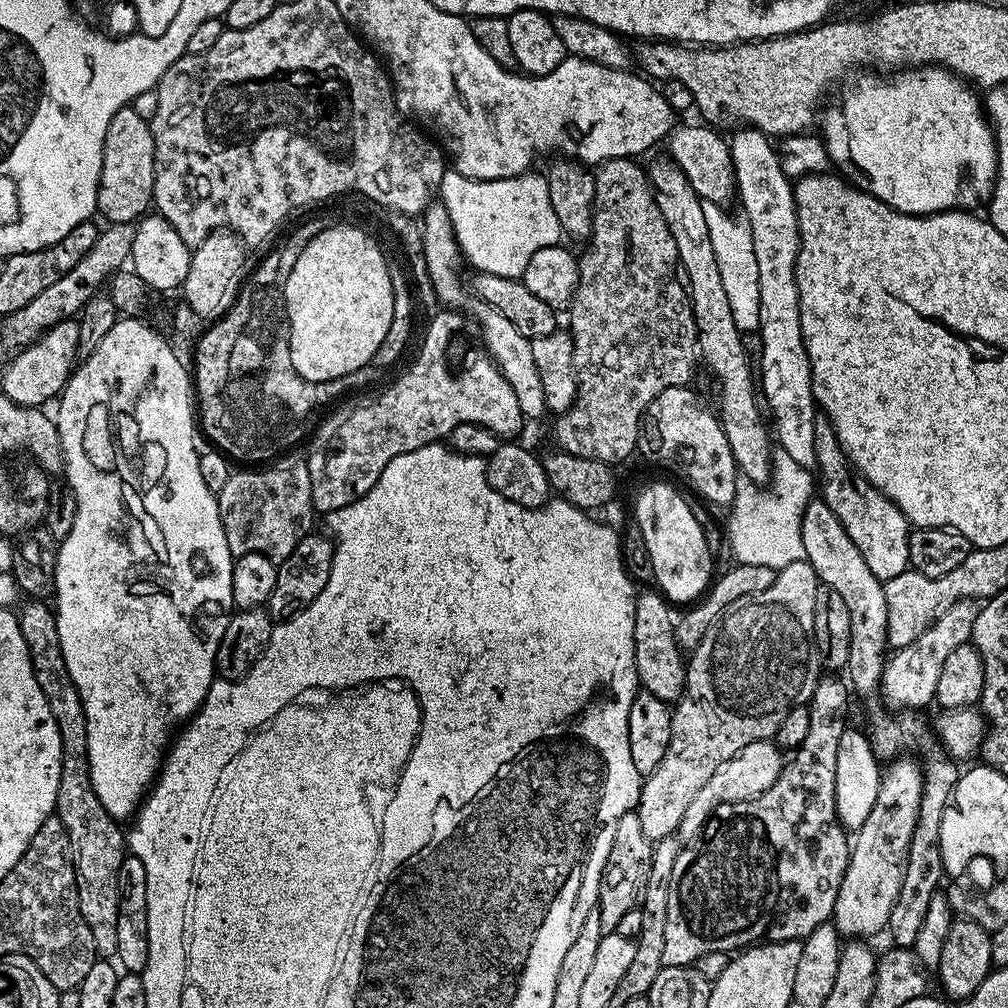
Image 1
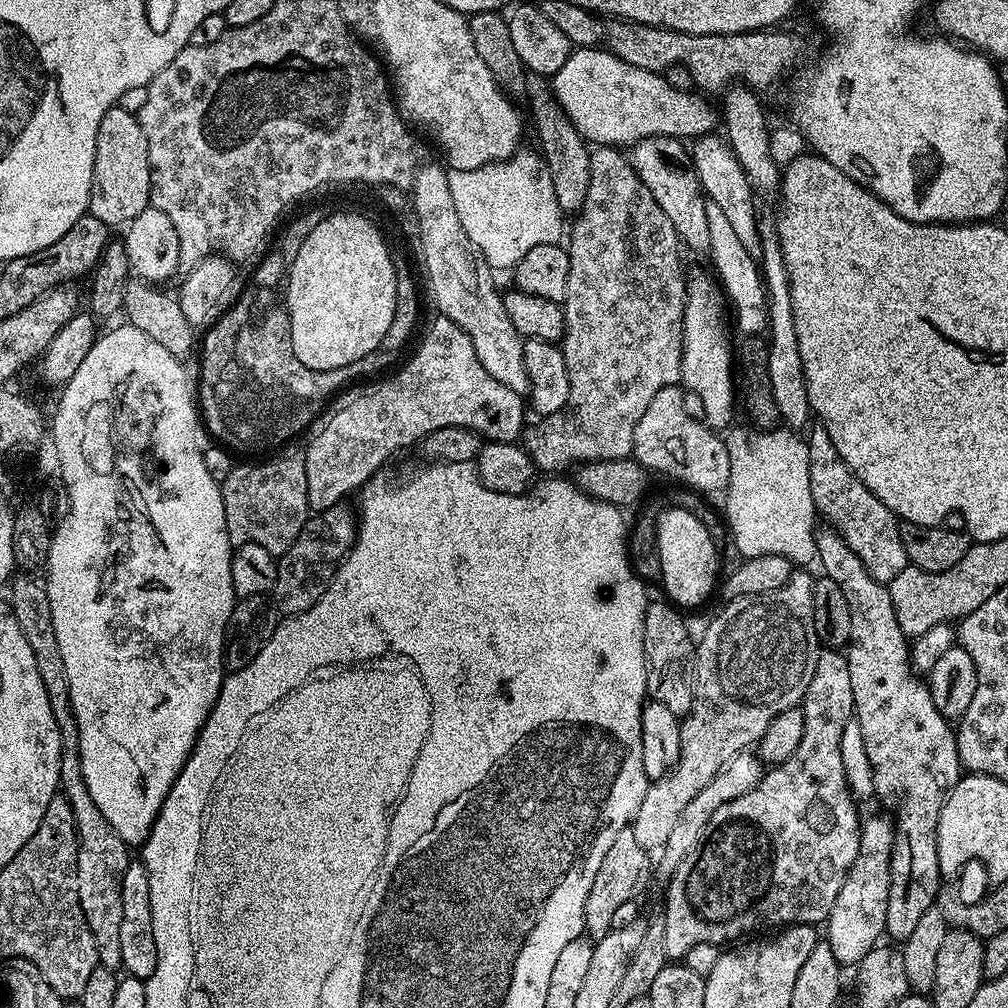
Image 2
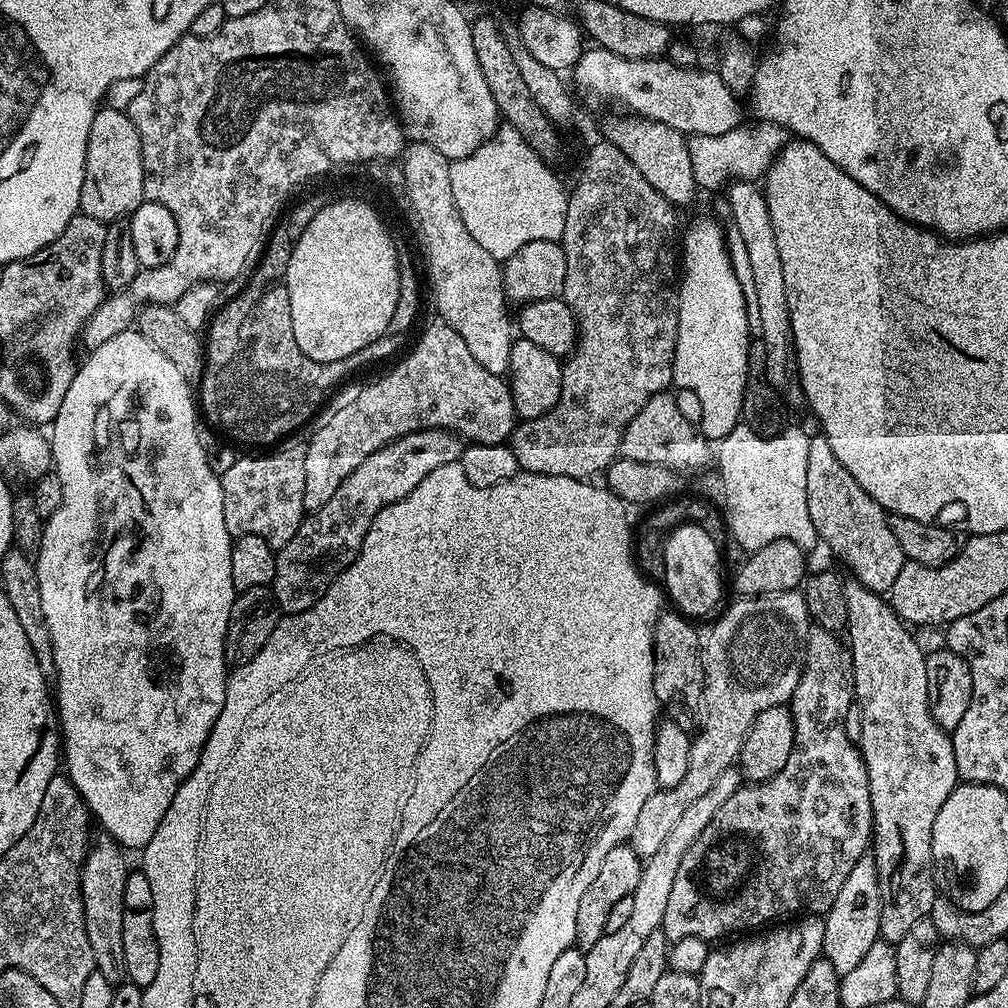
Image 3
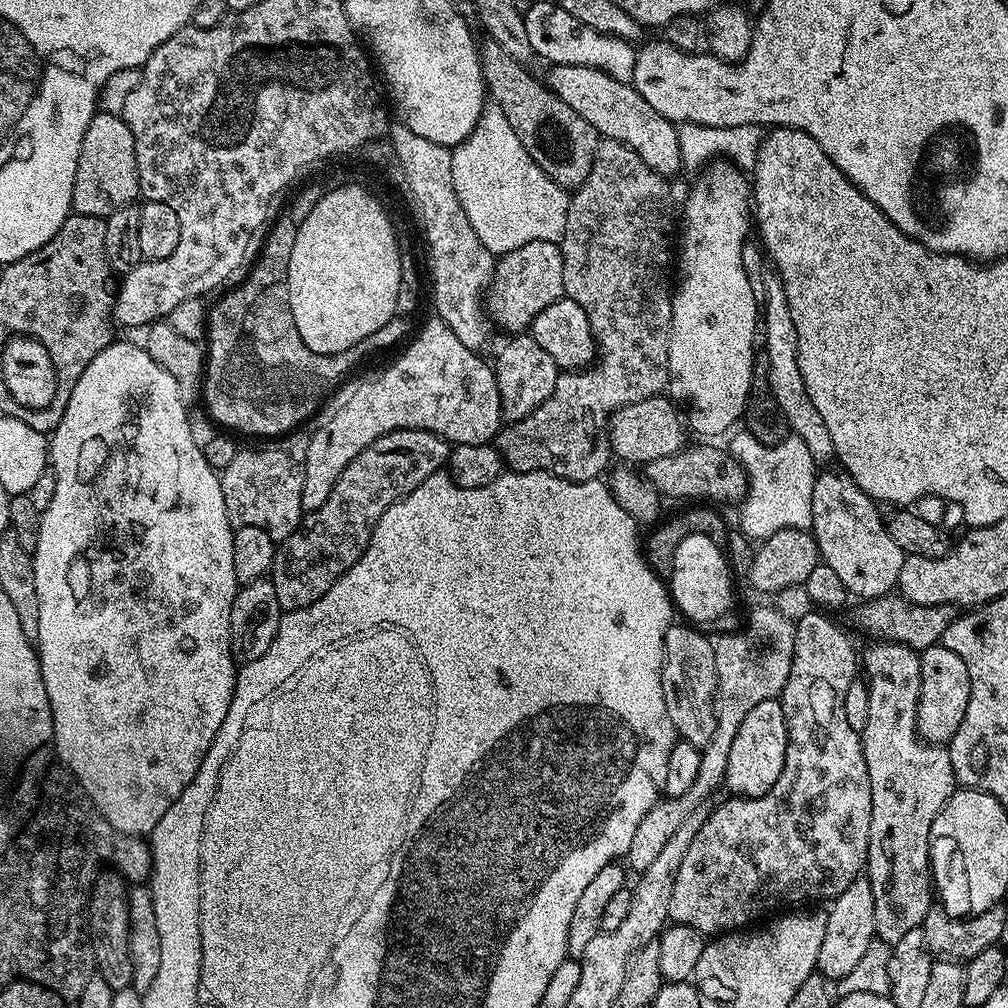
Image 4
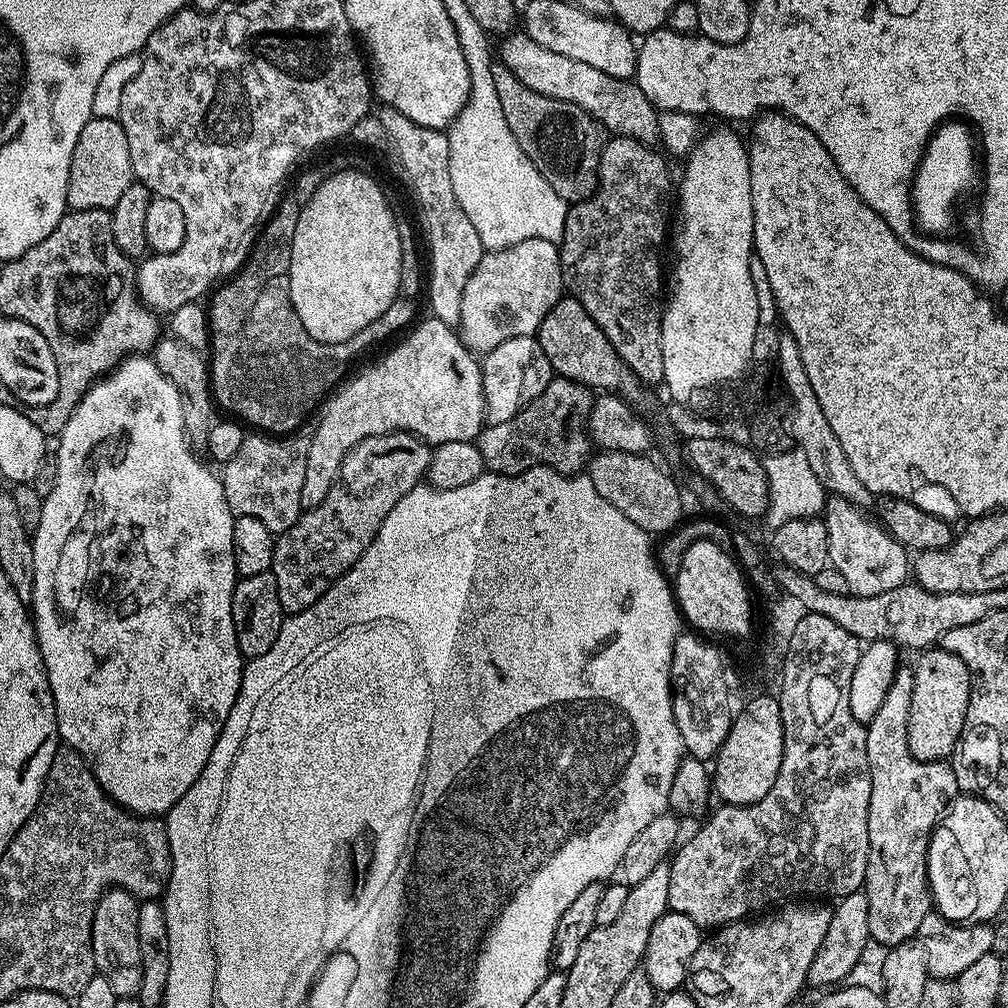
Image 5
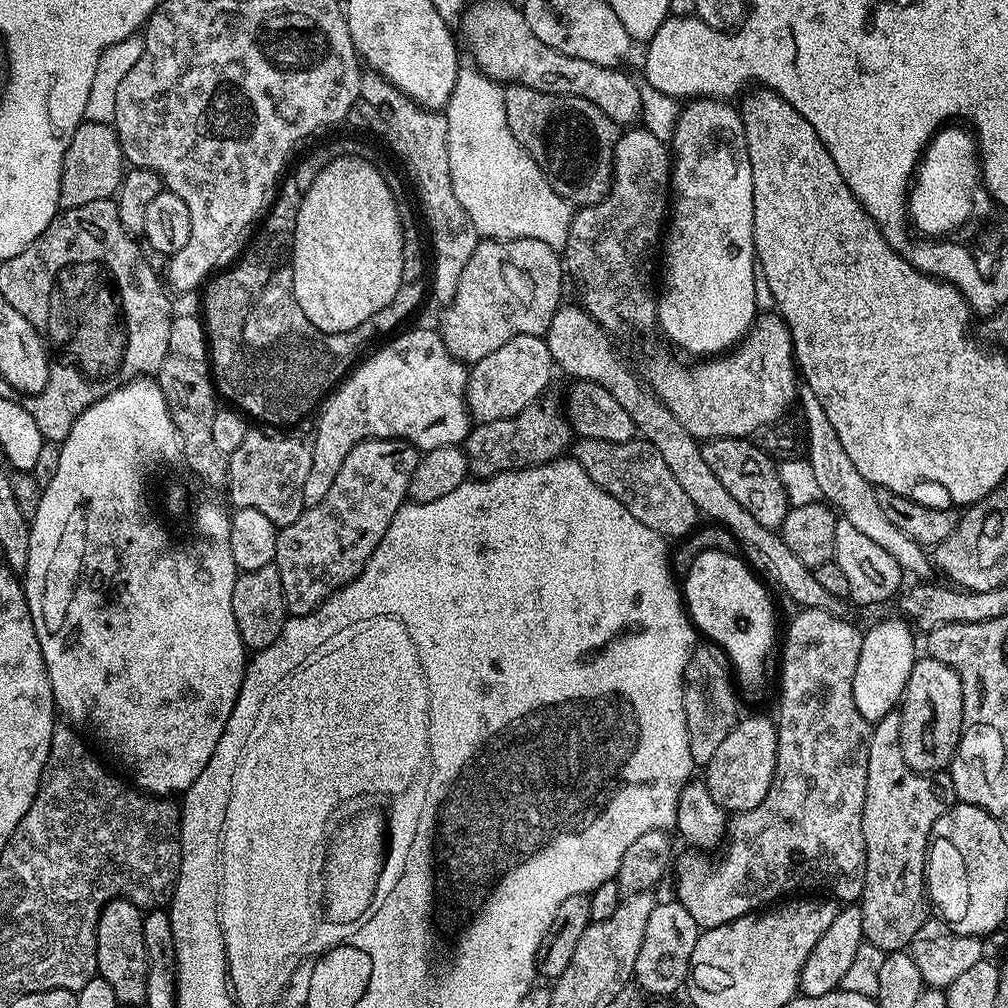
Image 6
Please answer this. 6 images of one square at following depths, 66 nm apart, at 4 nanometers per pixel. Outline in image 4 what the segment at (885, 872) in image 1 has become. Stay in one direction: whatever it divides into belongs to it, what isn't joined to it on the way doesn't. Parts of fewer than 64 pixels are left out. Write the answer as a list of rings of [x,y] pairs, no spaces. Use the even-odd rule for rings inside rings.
[[[867,878],[850,882],[842,894],[831,901],[827,909],[826,938],[822,938],[822,950],[818,950],[816,972],[829,982],[839,982],[854,970],[854,965],[862,959],[863,952],[870,947],[876,935],[874,930],[874,890]]]

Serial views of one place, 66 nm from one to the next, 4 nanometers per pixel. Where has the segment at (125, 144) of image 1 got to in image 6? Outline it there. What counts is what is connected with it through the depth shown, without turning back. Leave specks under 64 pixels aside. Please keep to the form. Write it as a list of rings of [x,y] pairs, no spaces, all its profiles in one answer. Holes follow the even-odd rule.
[[[84,120],[74,130],[74,138],[70,138],[70,146],[62,162],[61,209],[86,206],[86,202],[113,199],[120,189],[120,180],[123,179],[125,171],[124,151],[115,127],[102,122]]]

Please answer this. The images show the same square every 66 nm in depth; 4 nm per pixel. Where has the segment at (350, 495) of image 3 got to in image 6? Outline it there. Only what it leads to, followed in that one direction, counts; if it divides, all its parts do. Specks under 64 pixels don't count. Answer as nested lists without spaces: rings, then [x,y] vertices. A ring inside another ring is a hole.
[[[364,440],[358,446],[354,446],[354,450],[350,450],[350,454],[346,454],[346,462],[342,462],[342,466],[334,478],[334,483],[330,486],[330,491],[326,493],[326,498],[322,498],[322,502],[318,502],[317,504],[307,505],[304,512],[298,518],[298,522],[290,522],[290,526],[277,531],[276,558],[274,563],[278,570],[278,578],[282,578],[284,606],[289,617],[302,618],[306,614],[310,614],[323,600],[335,596],[337,590],[340,588],[347,587],[352,579],[366,566],[366,562],[374,554],[378,542],[382,542],[382,538],[386,534],[386,530],[390,526],[394,514],[398,514],[400,507],[409,499],[408,478],[414,474],[420,458],[421,453],[408,440]]]

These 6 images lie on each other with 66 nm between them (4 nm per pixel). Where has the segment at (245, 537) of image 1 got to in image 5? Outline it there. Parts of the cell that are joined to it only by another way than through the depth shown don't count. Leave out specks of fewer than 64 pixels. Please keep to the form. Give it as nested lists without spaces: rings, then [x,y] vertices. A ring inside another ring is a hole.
[[[245,435],[238,454],[222,468],[226,502],[233,517],[258,518],[273,534],[290,530],[298,522],[302,511],[302,482],[306,479],[306,454],[310,454],[312,441],[311,435],[300,435]]]

